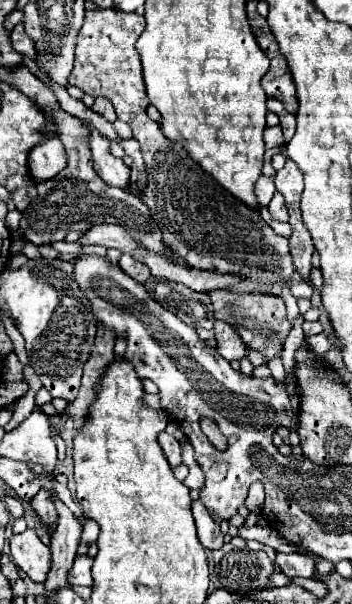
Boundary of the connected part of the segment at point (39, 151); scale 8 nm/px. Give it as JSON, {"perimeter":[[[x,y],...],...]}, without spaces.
{"perimeter":[[[49,137],[47,141],[33,147],[29,153],[29,167],[33,179],[37,183],[55,177],[67,165],[67,151],[57,137]]]}

